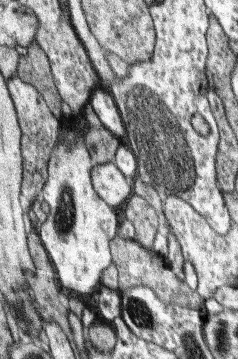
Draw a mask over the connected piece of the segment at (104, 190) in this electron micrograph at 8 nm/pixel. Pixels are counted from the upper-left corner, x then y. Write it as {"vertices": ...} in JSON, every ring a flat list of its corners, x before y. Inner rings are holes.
{"vertices":[[112,162,105,164,94,164,94,171,91,172,91,180,94,182,99,196,108,202,112,208,122,205,132,195,132,185,126,181,124,173,118,171,119,167]]}

